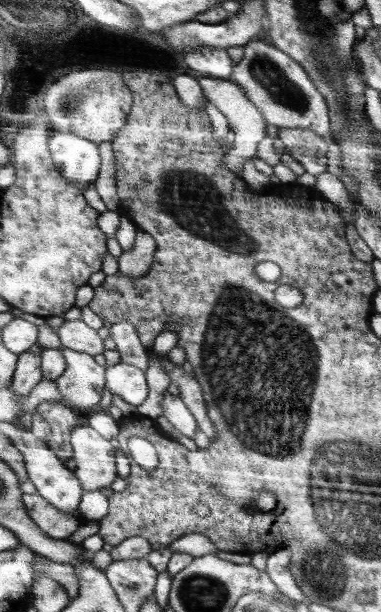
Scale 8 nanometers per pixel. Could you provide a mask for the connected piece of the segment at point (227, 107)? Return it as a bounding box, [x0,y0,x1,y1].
[198,76,268,176]

